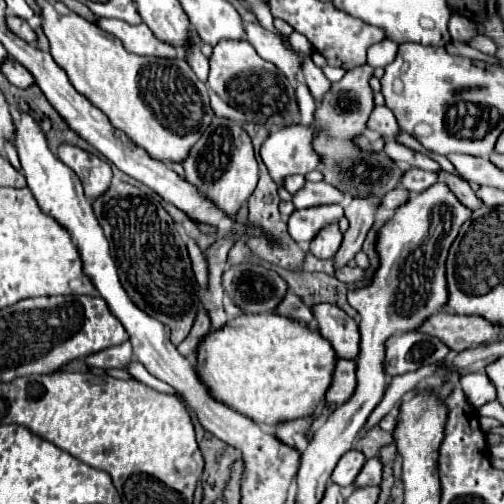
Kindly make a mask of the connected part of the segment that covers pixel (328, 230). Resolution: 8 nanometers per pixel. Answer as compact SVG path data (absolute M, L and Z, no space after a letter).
M338 224L326 226L312 242L310 242L310 252L320 258L320 260L330 260L338 252L342 244L342 232L338 230Z

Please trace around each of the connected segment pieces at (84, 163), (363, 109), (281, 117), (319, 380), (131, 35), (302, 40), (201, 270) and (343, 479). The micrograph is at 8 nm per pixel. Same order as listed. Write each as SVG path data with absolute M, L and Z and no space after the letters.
M70 144L60 146L58 156L66 166L70 166L76 172L88 196L98 198L100 194L104 194L104 190L108 190L112 182L112 170L106 160L100 160L98 156L92 156Z
M364 64L356 70L348 70L340 82L332 84L332 90L324 96L322 104L316 110L318 134L314 140L314 148L318 154L322 154L324 182L336 186L338 190L342 190L348 196L382 198L386 192L396 188L396 184L400 182L400 178L408 166L394 164L390 158L386 158L382 154L370 156L370 152L360 152L350 142L356 134L366 130L366 120L374 108L372 88L368 84L372 76L374 76L374 68Z
M220 40L214 46L214 52L210 56L208 86L228 106L244 112L252 124L272 128L288 126L292 124L298 112L298 102L292 84L286 80L284 74L280 74L280 70L274 64L262 60L246 40Z
M272 312L242 314L228 320L222 328L208 332L200 340L200 346L196 348L196 374L218 402L226 402L226 406L232 406L232 410L252 418L254 422L278 426L280 422L306 418L322 408L324 392L332 382L334 360L336 354L332 346L318 334L318 330L310 330L296 320Z
M96 18L94 24L108 32L114 34L128 52L138 54L138 56L158 56L158 58L172 58L176 56L176 48L172 48L170 44L164 44L160 40L154 38L154 34L148 30L146 24L138 24L138 26L130 26L122 20L114 20L114 18Z
M292 32L290 38L288 38L288 42L290 42L290 46L292 46L296 52L300 52L300 54L310 54L310 52L312 52L312 44L306 40L306 36L302 36L302 34L298 34L298 32Z
M188 240L188 254L190 254L192 270L196 274L196 280L198 280L200 288L208 288L208 262L206 262L202 250L196 246L194 240Z
M348 450L336 464L334 472L332 472L332 482L336 482L338 486L352 486L354 478L358 476L358 472L364 466L364 454L358 450Z

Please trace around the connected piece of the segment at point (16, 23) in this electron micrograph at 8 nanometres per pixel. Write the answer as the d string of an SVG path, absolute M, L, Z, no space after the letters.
M8 14L8 30L12 30L12 34L16 34L18 38L22 38L24 42L28 42L28 44L34 46L34 42L36 42L36 34L34 34L34 30L30 28L30 24L24 22L22 18Z

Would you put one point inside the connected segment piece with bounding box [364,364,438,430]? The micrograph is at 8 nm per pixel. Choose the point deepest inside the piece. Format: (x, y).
(399, 385)

